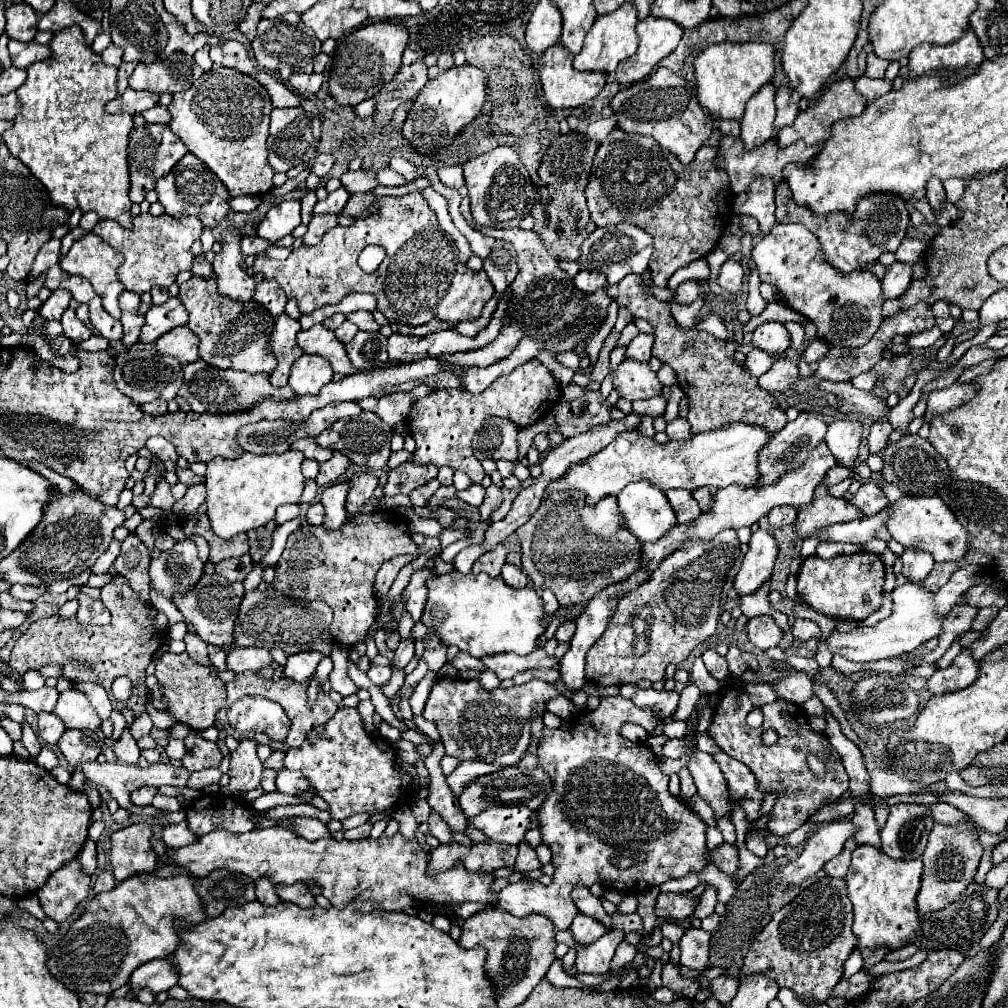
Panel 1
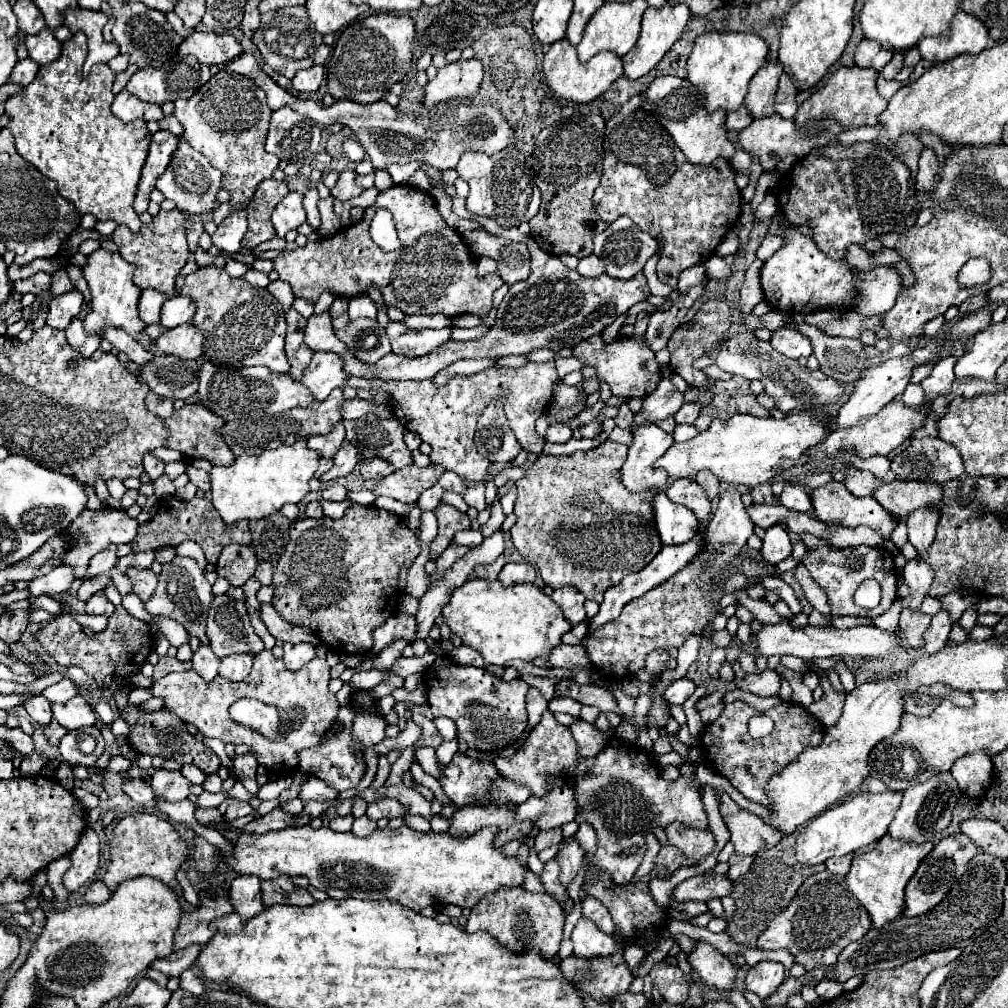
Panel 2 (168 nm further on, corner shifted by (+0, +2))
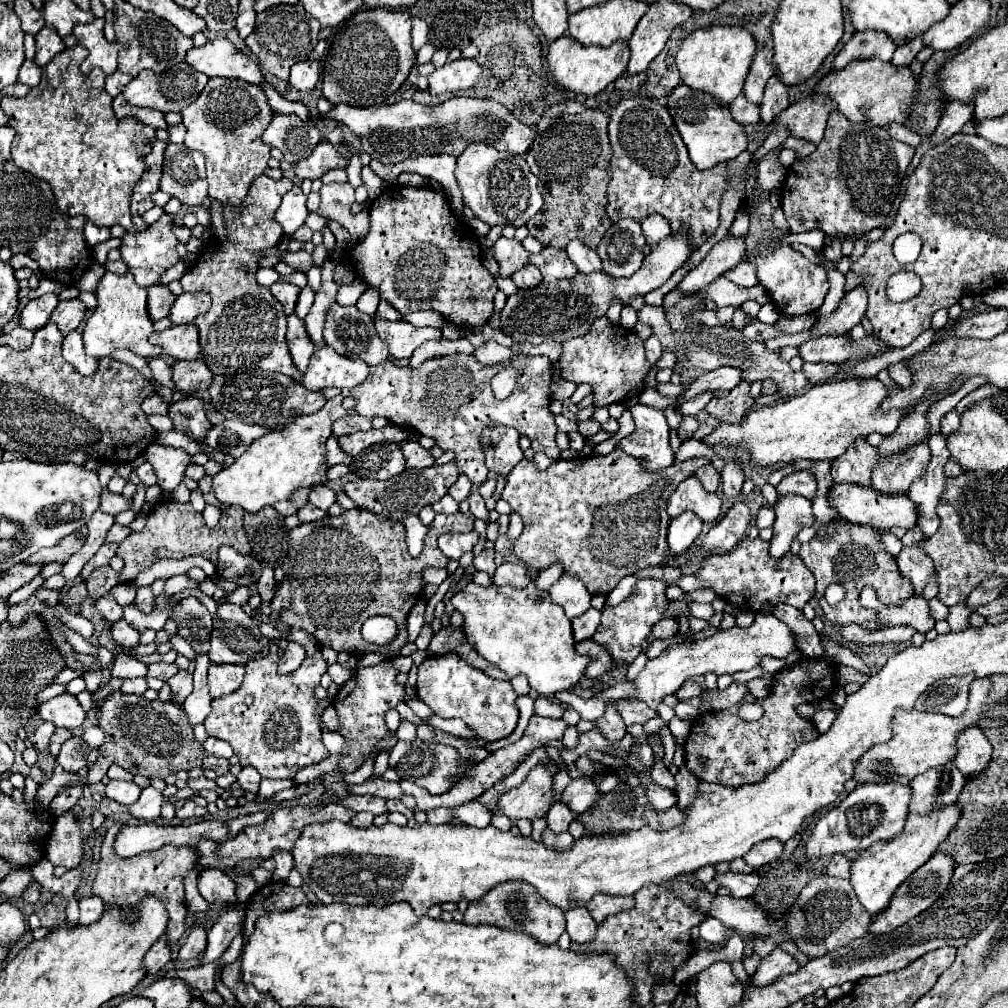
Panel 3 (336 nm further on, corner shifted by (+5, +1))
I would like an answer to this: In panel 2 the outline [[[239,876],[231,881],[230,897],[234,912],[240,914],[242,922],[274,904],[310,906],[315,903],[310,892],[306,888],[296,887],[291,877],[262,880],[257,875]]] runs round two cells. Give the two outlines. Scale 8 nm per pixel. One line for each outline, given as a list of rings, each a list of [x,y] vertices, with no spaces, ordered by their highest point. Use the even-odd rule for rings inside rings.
[[[239,875],[231,881],[230,897],[234,912],[240,914],[242,922],[259,915],[267,909],[264,905],[260,877],[257,875]]]
[[[279,876],[278,879],[262,880],[263,901],[266,907],[277,904],[310,906],[315,903],[310,892],[296,887],[291,877]]]

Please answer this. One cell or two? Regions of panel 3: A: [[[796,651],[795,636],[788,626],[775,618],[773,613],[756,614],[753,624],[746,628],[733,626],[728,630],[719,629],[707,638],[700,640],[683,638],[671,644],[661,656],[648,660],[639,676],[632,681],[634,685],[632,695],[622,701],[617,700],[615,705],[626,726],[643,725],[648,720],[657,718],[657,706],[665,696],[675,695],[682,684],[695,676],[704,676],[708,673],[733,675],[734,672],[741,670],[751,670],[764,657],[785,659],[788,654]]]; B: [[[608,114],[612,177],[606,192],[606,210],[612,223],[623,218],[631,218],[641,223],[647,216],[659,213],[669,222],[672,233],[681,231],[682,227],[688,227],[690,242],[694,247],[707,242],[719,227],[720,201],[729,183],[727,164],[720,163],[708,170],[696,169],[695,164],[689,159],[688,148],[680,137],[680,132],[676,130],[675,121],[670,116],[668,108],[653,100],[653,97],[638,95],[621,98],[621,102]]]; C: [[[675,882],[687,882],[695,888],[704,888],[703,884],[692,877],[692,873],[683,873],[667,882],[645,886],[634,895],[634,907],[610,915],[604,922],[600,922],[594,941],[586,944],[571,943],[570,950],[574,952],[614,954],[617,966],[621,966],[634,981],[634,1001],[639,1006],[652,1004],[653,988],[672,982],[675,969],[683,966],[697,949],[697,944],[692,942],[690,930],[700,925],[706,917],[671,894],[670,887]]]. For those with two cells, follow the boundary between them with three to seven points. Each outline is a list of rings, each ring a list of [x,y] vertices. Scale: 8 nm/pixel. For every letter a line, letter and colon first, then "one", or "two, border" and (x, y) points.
A: two, border (629, 698), (642, 701), (655, 710)
B: one
C: one

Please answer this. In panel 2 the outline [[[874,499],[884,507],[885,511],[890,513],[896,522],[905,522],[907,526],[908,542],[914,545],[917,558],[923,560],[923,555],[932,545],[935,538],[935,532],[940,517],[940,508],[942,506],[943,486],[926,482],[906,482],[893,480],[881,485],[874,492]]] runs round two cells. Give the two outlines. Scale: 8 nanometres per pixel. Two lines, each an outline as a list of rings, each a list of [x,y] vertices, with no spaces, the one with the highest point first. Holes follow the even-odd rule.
[[[893,480],[874,492],[874,499],[896,522],[905,522],[913,511],[942,506],[943,486],[926,482]]]
[[[925,508],[913,511],[906,519],[908,542],[914,545],[917,558],[923,560],[923,555],[932,545],[940,517],[940,509]]]

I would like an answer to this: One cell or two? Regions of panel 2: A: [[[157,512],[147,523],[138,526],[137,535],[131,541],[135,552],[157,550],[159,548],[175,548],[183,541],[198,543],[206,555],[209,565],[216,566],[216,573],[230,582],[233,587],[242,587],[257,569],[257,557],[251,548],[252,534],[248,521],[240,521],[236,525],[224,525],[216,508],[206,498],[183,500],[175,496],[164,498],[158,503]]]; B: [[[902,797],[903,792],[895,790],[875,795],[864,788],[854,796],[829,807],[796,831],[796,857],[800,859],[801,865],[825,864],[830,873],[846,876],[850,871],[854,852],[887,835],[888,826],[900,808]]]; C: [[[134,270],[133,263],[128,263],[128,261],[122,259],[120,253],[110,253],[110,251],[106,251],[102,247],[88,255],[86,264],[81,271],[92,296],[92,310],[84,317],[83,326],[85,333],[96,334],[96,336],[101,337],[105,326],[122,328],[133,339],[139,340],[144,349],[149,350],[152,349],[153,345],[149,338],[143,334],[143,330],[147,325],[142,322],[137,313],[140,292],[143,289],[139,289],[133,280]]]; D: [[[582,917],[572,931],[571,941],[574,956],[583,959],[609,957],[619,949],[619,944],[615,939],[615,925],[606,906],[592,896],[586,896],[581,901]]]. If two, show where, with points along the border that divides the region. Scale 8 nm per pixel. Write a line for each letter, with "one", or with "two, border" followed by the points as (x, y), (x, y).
A: two, border (250, 546), (228, 543), (217, 556), (215, 564)
B: two, border (853, 853), (848, 852), (839, 856), (831, 856), (825, 863)
C: one
D: two, border (582, 917), (587, 917), (602, 931), (612, 936)

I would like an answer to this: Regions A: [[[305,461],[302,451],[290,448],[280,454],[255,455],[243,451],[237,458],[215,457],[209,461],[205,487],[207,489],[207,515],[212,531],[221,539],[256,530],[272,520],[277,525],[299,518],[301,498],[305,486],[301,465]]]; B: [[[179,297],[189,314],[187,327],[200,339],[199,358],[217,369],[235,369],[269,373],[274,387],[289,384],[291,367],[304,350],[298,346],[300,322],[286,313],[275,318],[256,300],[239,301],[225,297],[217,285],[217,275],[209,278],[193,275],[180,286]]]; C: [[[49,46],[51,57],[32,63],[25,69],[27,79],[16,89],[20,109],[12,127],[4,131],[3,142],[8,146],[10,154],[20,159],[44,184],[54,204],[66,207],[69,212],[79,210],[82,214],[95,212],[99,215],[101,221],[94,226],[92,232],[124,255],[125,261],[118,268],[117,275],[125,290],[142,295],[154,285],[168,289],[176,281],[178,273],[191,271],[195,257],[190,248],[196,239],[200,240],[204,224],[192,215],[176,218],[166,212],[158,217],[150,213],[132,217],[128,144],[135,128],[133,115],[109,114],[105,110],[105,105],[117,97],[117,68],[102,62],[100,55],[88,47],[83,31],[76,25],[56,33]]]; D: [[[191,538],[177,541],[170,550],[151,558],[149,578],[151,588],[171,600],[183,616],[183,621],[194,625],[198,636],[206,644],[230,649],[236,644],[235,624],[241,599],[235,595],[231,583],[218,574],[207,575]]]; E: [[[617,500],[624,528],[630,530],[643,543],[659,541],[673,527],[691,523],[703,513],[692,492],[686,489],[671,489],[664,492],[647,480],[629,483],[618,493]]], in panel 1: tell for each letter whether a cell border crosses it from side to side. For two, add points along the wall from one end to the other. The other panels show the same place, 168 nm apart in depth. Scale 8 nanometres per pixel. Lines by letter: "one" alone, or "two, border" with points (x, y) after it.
A: two, border (298, 504), (285, 503), (281, 505), (275, 512), (275, 519)
B: two, border (275, 318), (268, 339), (268, 347), (276, 359), (276, 366), (269, 374)
C: two, border (132, 217), (132, 225), (129, 228), (124, 227), (113, 219), (103, 218), (101, 220)
D: two, border (204, 574), (187, 592), (177, 593), (171, 600)
E: two, border (666, 492), (667, 501), (675, 512), (676, 520), (679, 523)

